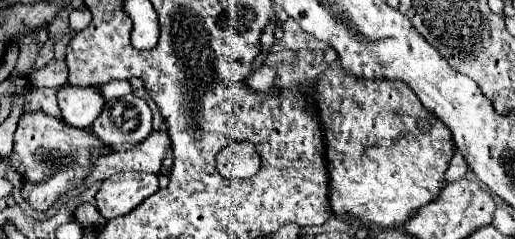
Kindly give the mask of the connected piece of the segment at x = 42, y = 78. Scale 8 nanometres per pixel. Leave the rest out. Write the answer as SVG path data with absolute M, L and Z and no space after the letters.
M51 61L47 67L29 73L29 79L37 87L61 87L67 83L67 63L65 61Z

